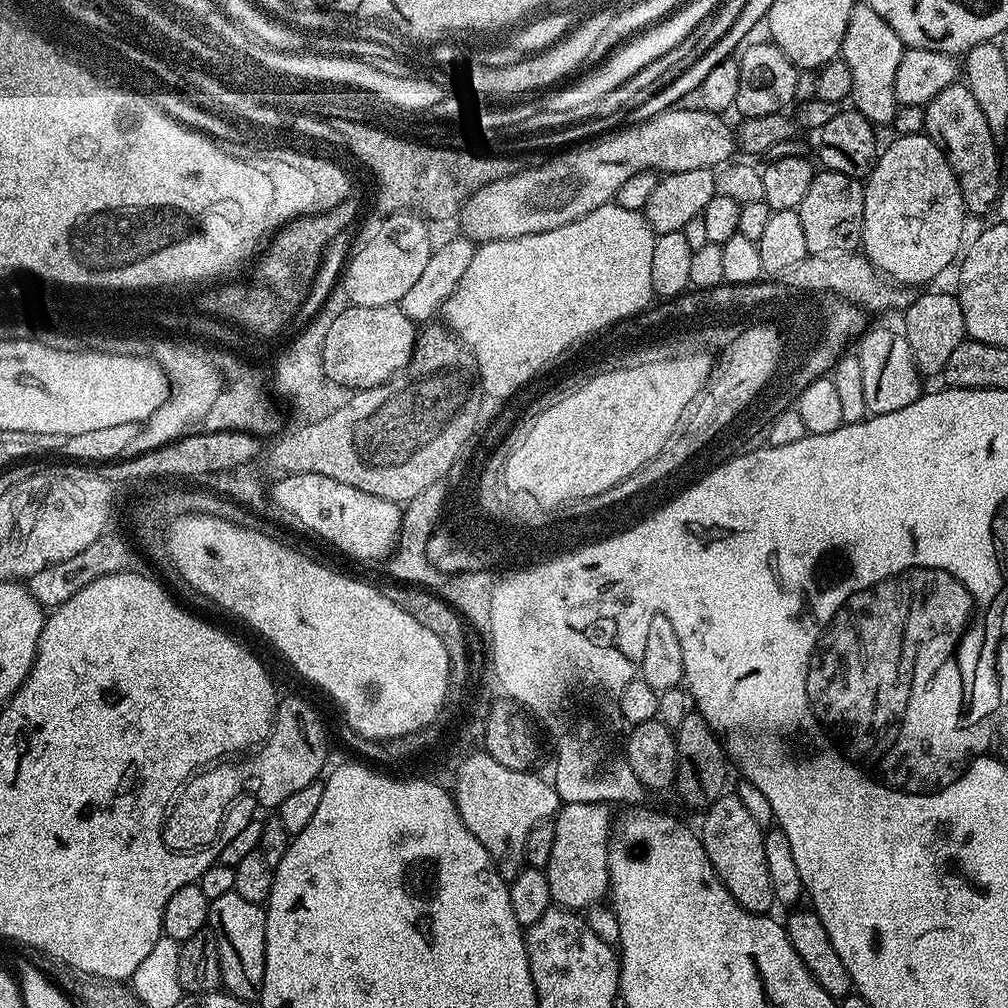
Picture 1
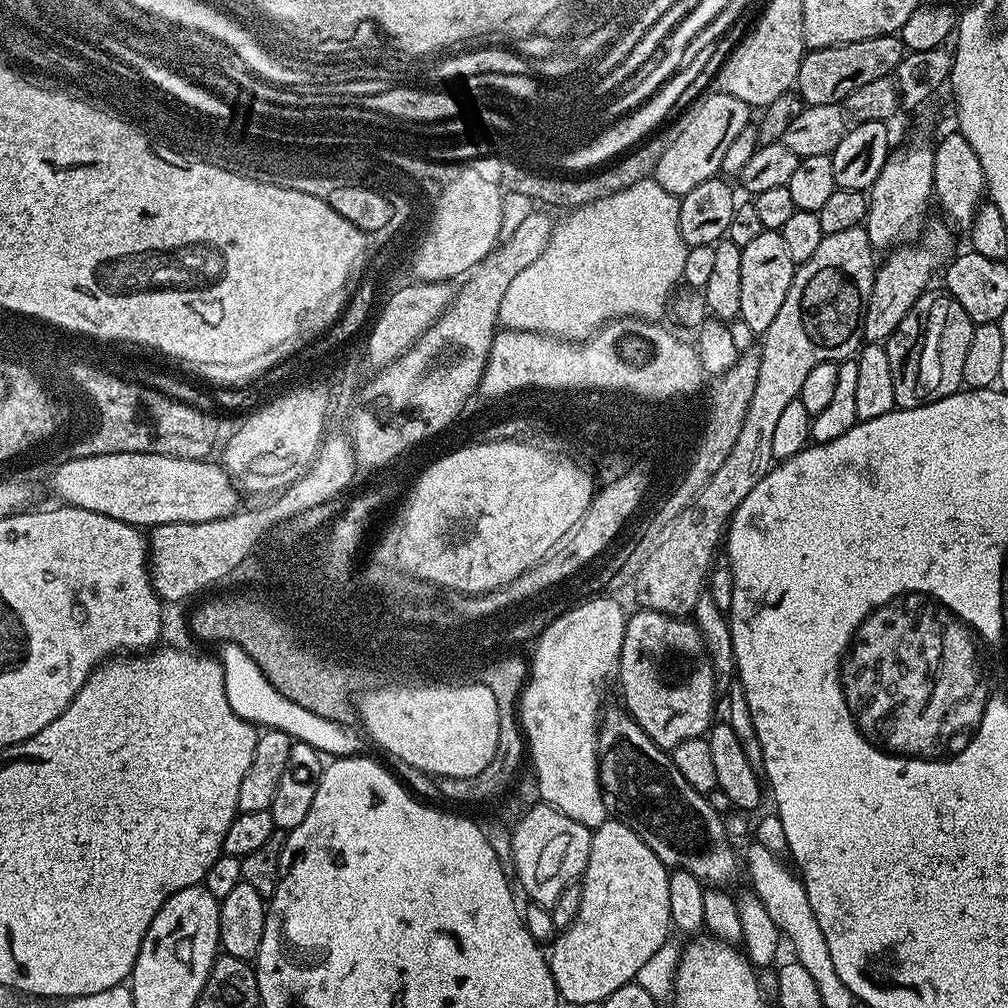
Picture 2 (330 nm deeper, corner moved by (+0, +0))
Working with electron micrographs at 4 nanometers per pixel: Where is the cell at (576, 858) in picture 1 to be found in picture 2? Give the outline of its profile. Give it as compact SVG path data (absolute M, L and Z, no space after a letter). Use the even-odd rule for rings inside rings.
M609 818L594 829L590 858L579 881L582 902L578 906L578 914L571 926L557 935L548 956L556 991L565 1005L603 1005L604 1000L614 994L614 990L633 983L642 965L656 953L658 946L669 940L674 928L670 914L669 873L668 865L661 862L658 854L654 854L654 850L650 850L650 846L646 846L646 842L642 842L642 838L638 838L628 824Z

